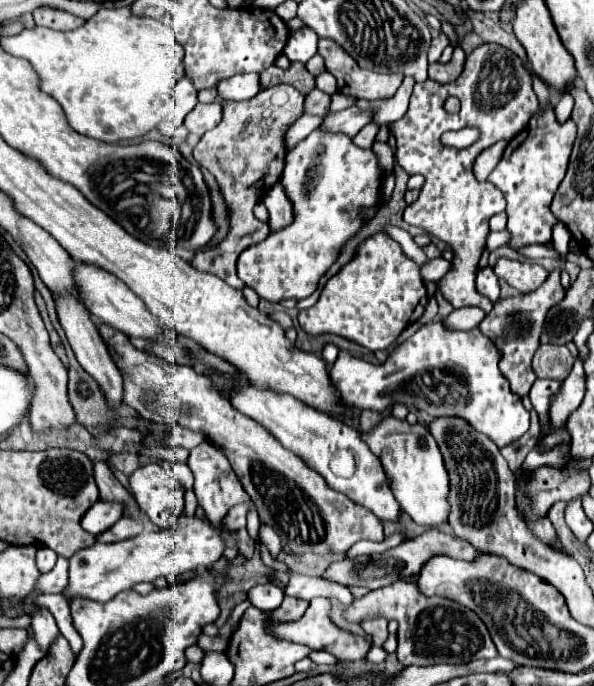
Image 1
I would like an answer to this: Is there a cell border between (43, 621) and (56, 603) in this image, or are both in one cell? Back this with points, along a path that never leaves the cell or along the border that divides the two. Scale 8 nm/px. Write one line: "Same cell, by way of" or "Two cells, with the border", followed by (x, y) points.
Two cells, with the border (37, 605), (46, 607), (47, 611), (52, 613), (62, 634)

